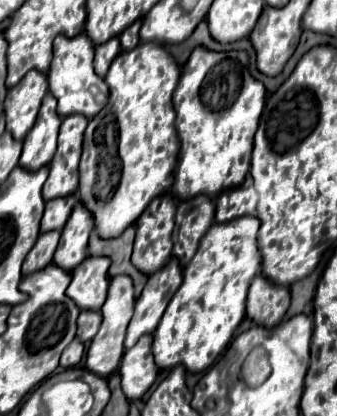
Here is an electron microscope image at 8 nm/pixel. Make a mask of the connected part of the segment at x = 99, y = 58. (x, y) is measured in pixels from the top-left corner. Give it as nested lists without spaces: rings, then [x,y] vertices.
[[[113,37],[113,39],[109,39],[107,43],[95,47],[95,73],[97,73],[99,77],[105,77],[111,61],[117,57],[119,51],[121,51],[119,37]]]

